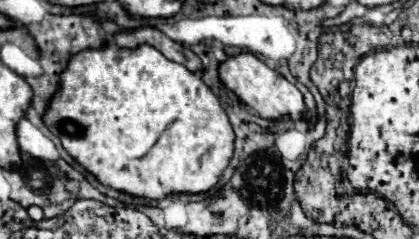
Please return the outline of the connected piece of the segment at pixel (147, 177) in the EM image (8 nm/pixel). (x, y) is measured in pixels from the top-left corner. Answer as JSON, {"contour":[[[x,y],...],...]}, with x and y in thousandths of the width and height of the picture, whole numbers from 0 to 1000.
{"contour":[[[253,188],[248,205],[215,205],[215,213],[196,213],[196,222],[177,230],[167,247],[158,297],[148,305],[143,381],[129,397],[115,464],[105,473],[105,515],[129,565],[143,573],[153,623],[205,715],[215,715],[243,774],[305,808],[305,816],[320,816],[320,824],[348,824],[348,833],[391,833],[411,808],[453,808],[453,816],[496,808],[506,782],[516,782],[520,749],[530,741],[530,724],[544,699],[554,640],[558,640],[558,548],[554,548],[544,481],[530,456],[520,406],[487,356],[487,339],[468,305],[453,305],[439,272],[396,247],[377,205],[368,205],[358,188],[325,197],[325,205],[282,205],[277,188]]]}

